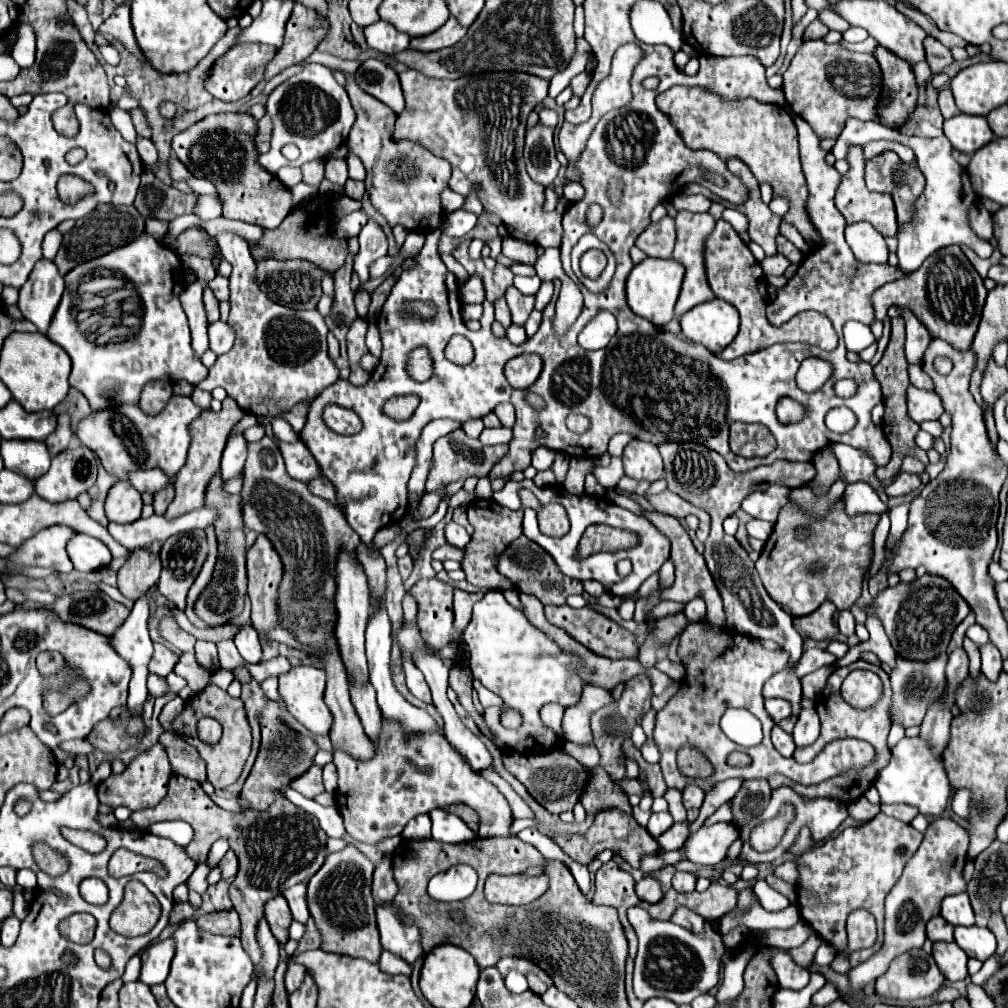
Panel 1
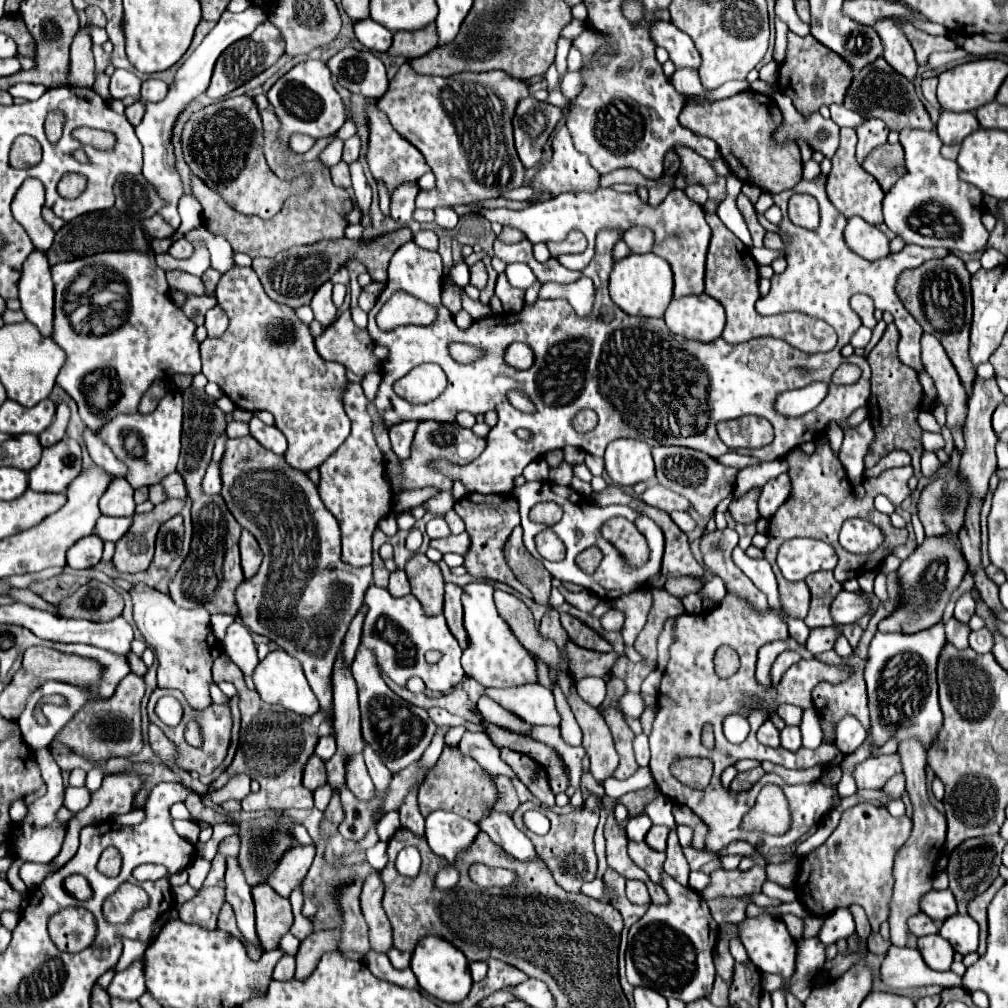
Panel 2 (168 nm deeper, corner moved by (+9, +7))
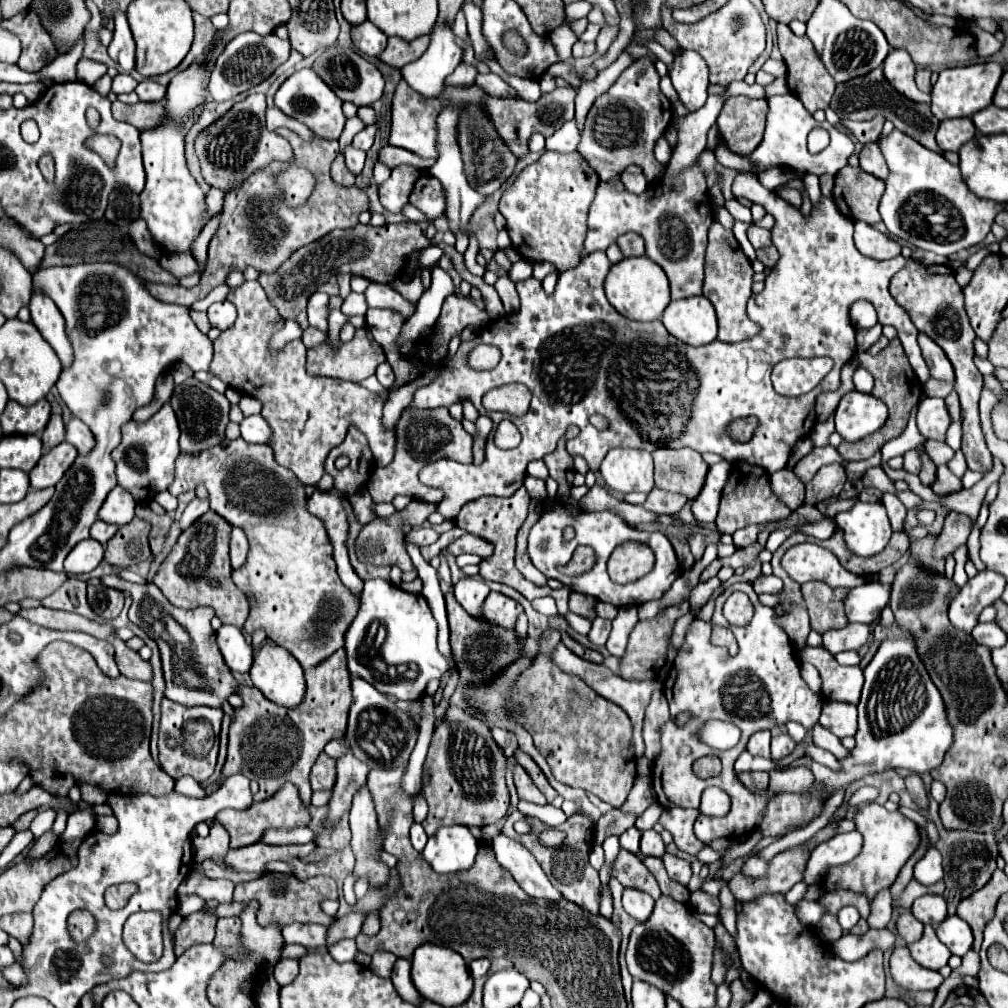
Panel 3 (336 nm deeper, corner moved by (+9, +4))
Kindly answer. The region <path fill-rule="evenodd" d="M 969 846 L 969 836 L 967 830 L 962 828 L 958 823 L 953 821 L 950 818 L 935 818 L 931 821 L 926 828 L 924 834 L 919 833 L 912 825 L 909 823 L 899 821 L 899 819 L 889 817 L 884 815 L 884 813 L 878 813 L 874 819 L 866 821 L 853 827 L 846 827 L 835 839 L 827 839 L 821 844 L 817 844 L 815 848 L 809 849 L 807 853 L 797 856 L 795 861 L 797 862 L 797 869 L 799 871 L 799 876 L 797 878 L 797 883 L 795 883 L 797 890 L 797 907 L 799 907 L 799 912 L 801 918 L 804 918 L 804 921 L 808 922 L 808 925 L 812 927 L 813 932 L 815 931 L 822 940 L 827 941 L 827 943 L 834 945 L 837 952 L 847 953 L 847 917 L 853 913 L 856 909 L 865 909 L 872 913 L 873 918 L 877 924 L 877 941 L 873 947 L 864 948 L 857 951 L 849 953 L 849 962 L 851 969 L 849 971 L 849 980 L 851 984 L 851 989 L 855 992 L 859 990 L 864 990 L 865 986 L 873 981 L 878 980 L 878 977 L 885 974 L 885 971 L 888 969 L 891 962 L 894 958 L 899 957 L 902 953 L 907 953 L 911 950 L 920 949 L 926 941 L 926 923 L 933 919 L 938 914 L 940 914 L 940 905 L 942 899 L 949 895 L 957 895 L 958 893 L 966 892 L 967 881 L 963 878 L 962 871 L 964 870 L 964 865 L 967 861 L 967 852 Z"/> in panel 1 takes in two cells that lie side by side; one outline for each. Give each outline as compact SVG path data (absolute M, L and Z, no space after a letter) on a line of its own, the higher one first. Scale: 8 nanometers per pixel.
M878 813L874 819L846 827L835 839L824 840L795 859L799 871L795 883L798 895L796 904L801 918L808 922L822 940L834 945L837 952L847 953L847 917L854 910L865 909L875 918L876 944L849 953L851 968L879 954L883 947L885 898L922 841L923 834L909 823Z
M935 818L923 834L923 841L908 860L900 879L885 898L883 947L879 954L851 968L849 980L855 992L885 974L894 958L902 953L920 949L926 941L926 923L940 914L942 899L966 892L967 881L962 871L967 861L969 836L967 830L950 818Z

